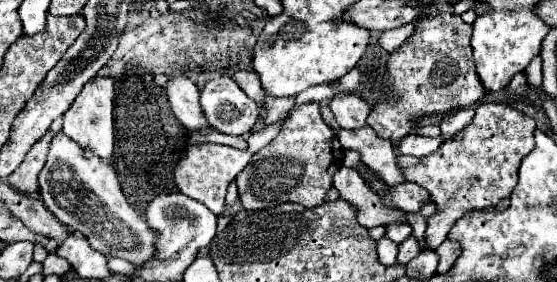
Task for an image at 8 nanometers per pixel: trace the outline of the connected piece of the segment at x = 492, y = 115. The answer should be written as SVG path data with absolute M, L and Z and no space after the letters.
M485 103L485 105L477 107L477 113L475 113L471 125L467 129L459 131L455 135L455 139L445 141L437 153L427 155L419 161L417 161L417 157L411 157L411 155L397 155L397 167L403 171L405 181L413 181L413 183L425 187L437 205L437 213L431 215L431 219L427 219L427 233L425 233L427 245L431 249L437 249L445 241L447 233L451 231L453 221L459 219L465 211L489 209L489 207L495 207L499 201L511 197L513 189L517 187L519 163L535 147L535 129L537 129L535 121L531 117L523 115L521 111L511 109L509 105L501 105L501 103Z

